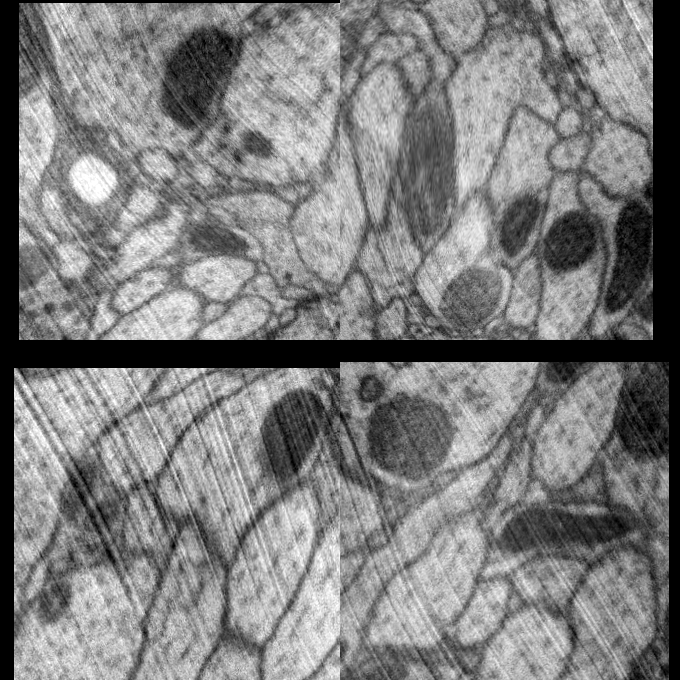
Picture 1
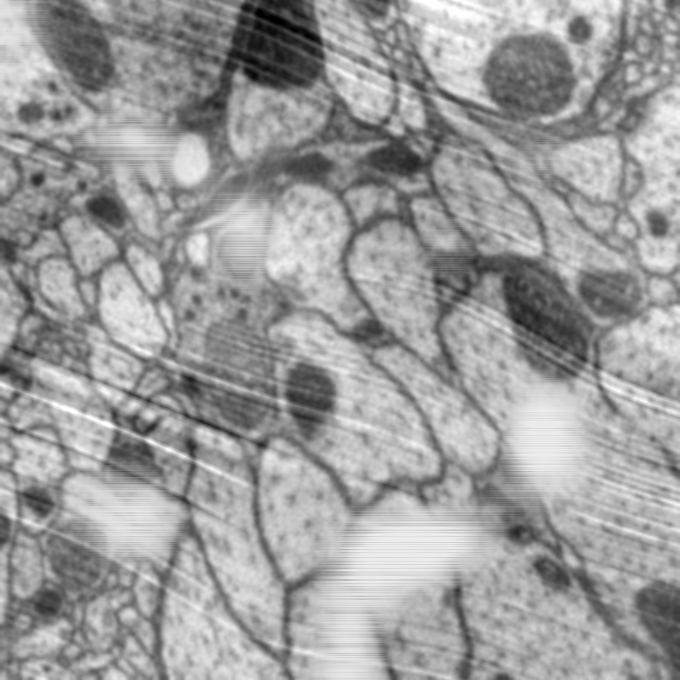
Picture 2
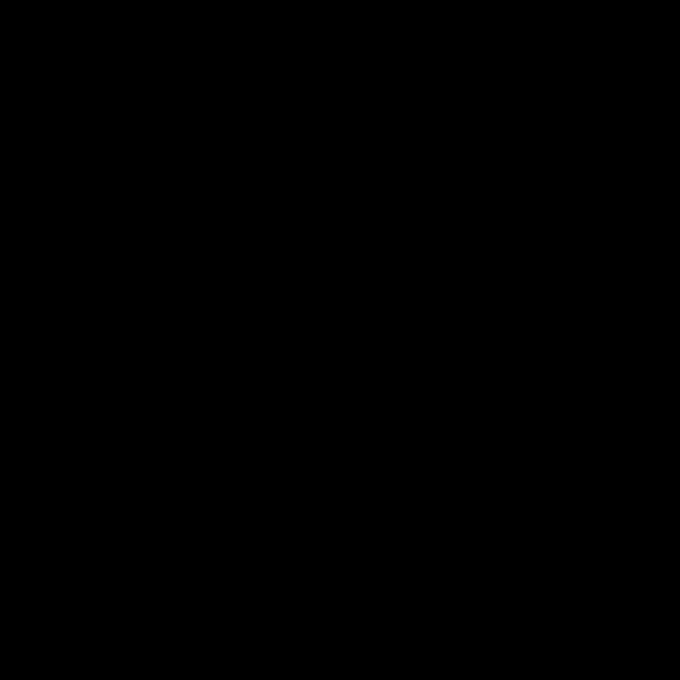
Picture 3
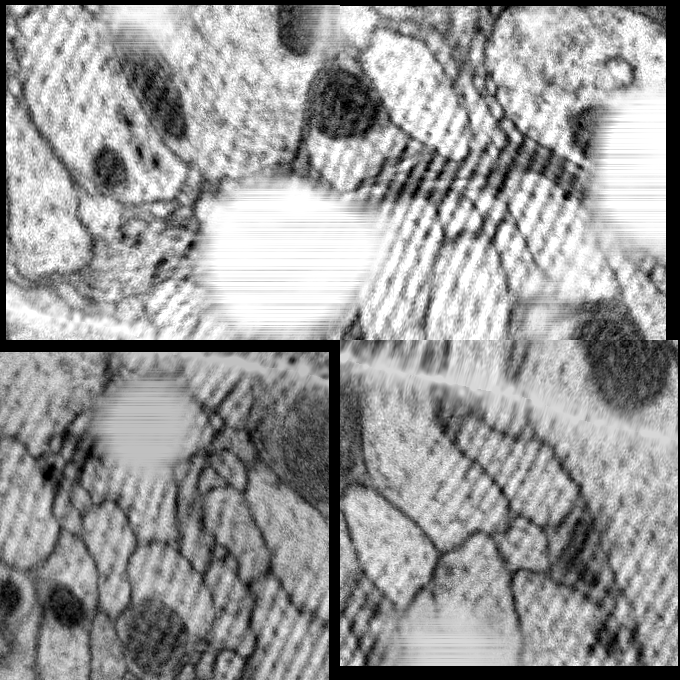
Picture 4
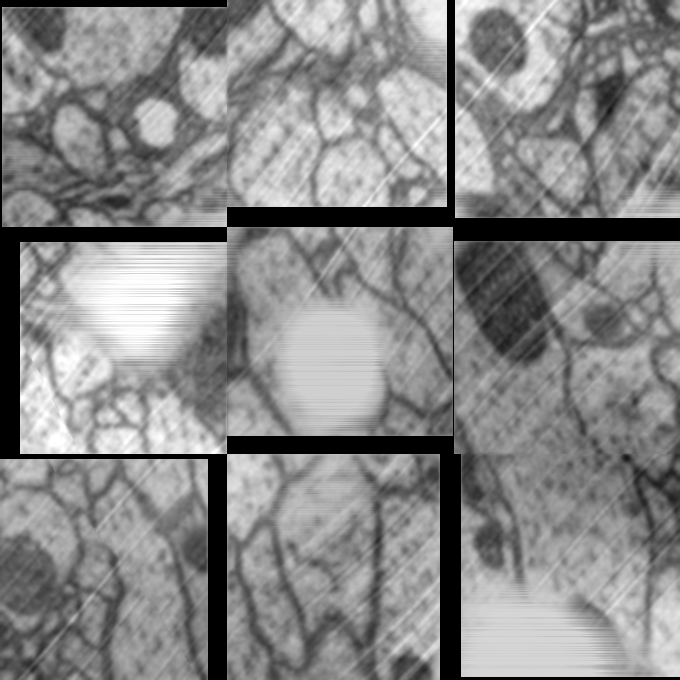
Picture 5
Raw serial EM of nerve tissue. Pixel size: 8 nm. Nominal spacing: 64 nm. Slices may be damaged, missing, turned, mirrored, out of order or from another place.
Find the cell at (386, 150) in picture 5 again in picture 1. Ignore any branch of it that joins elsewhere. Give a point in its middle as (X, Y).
(486, 610)

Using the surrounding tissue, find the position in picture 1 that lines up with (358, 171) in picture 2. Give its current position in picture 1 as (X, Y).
(570, 534)

